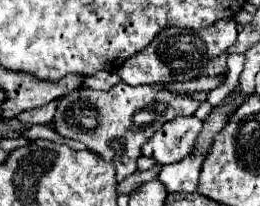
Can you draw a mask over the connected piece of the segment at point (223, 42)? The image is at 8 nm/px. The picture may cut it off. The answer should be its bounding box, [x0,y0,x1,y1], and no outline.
[120,20,236,86]

